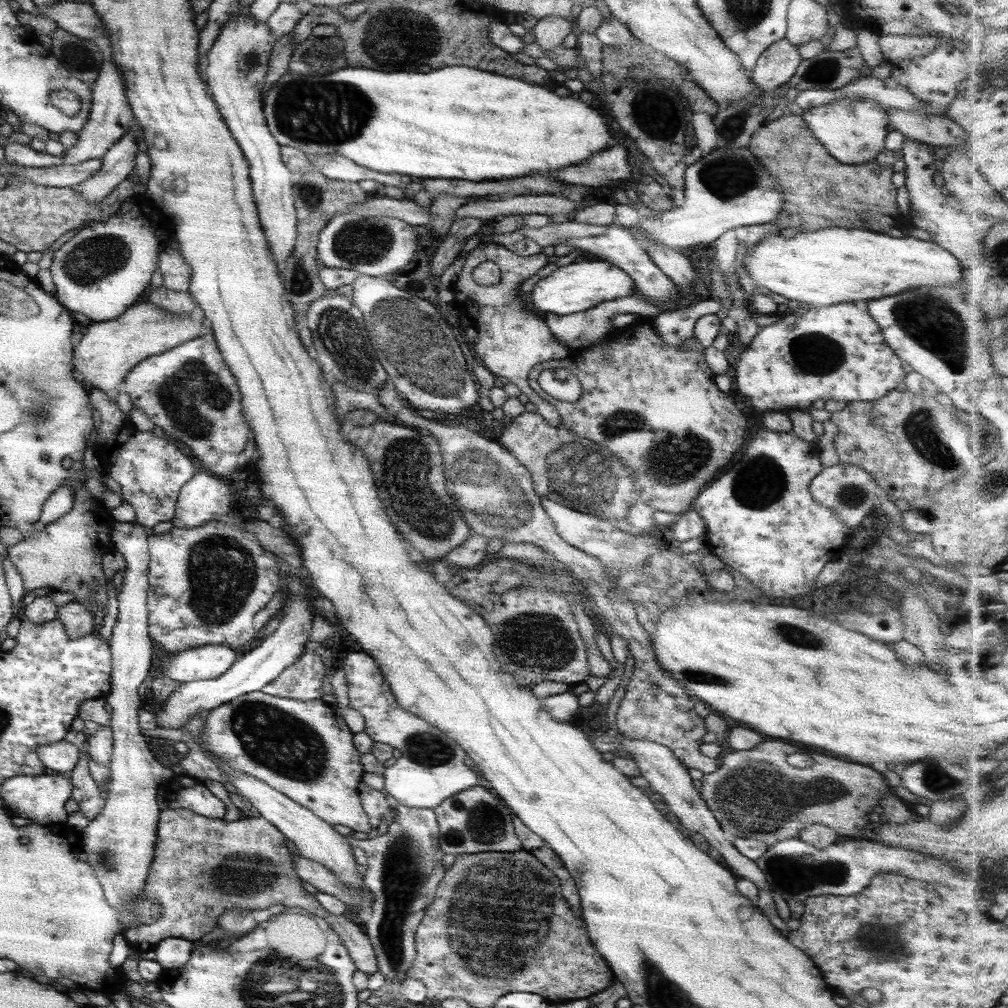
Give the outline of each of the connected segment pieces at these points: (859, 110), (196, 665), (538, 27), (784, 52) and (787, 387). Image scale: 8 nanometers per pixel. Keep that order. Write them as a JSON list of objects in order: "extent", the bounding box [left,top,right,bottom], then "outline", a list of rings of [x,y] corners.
[{"extent":[800,99,888,165],"outline":[[[835,99],[804,110],[800,117],[813,138],[841,164],[859,165],[871,162],[884,150],[888,118],[885,110],[873,101]]]},{"extent":[158,644,236,684],"outline":[[[205,644],[203,646],[181,650],[173,653],[171,657],[168,657],[165,661],[161,661],[163,664],[163,670],[158,676],[165,676],[168,679],[177,681],[179,684],[194,680],[209,680],[211,678],[217,678],[224,674],[224,672],[236,661],[235,652],[233,649],[227,648],[218,644]]]},{"extent":[531,16,574,53],"outline":[[[549,16],[537,19],[535,26],[531,29],[533,33],[533,42],[539,46],[542,51],[549,53],[554,49],[561,47],[563,38],[574,31],[572,21],[565,21],[557,16]]]},{"extent":[749,38,800,92],"outline":[[[785,38],[776,40],[757,58],[749,73],[751,82],[762,92],[774,92],[786,84],[800,63],[797,47]]]},{"extent":[733,304,906,413],"outline":[[[853,304],[811,306],[799,317],[795,317],[792,310],[789,310],[779,315],[779,321],[761,327],[737,356],[733,368],[735,388],[743,396],[747,396],[751,406],[759,412],[787,413],[793,409],[805,411],[817,399],[853,403],[881,398],[902,382],[906,373],[901,369],[901,361],[885,344],[879,330],[873,317],[868,312],[855,308]]]}]

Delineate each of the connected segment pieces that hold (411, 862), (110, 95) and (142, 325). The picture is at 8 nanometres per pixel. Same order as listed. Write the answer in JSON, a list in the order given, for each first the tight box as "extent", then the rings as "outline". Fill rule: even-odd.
[{"extent":[347,803,446,1006],"outline":[[[397,803],[393,808],[393,818],[388,825],[387,832],[384,835],[378,835],[364,840],[355,839],[349,834],[347,843],[351,847],[357,846],[364,851],[366,856],[367,869],[361,879],[362,887],[372,896],[368,910],[363,915],[363,931],[369,940],[374,956],[376,957],[376,971],[383,976],[382,988],[385,993],[381,996],[371,994],[365,1001],[368,1006],[377,1006],[381,1003],[387,1003],[394,997],[399,997],[399,985],[408,977],[409,967],[415,957],[414,948],[414,930],[417,928],[421,917],[425,914],[425,909],[433,898],[437,883],[443,878],[446,870],[441,865],[441,856],[443,855],[438,847],[438,826],[436,823],[436,814],[434,809],[430,808],[409,808]]]},{"extent":[61,37,133,164],"outline":[[[107,37],[89,38],[89,40],[93,40],[93,44],[99,48],[103,60],[93,86],[90,88],[91,102],[87,123],[77,133],[76,143],[71,148],[65,148],[65,153],[61,156],[63,164],[77,164],[86,160],[101,158],[102,154],[112,146],[118,137],[128,132],[131,127],[130,121],[133,119],[130,106],[126,101],[124,86],[121,84],[121,73],[111,60],[111,48]]]},{"extent":[72,301,205,399],"outline":[[[147,301],[135,303],[113,320],[90,322],[87,331],[72,349],[75,380],[88,390],[99,389],[114,399],[118,393],[116,388],[137,363],[199,337],[204,331],[205,324],[193,321],[189,315],[170,315]]]}]

